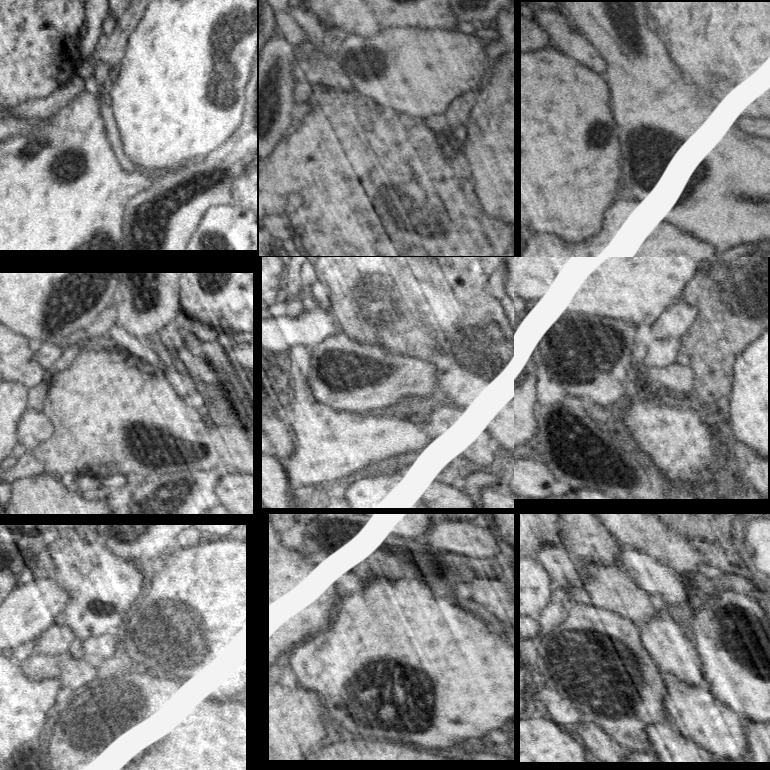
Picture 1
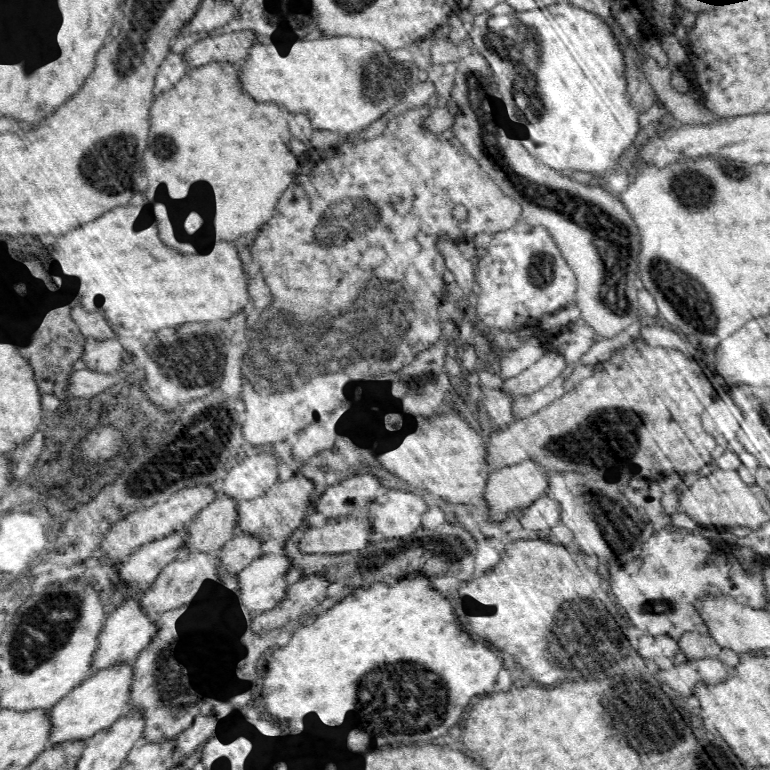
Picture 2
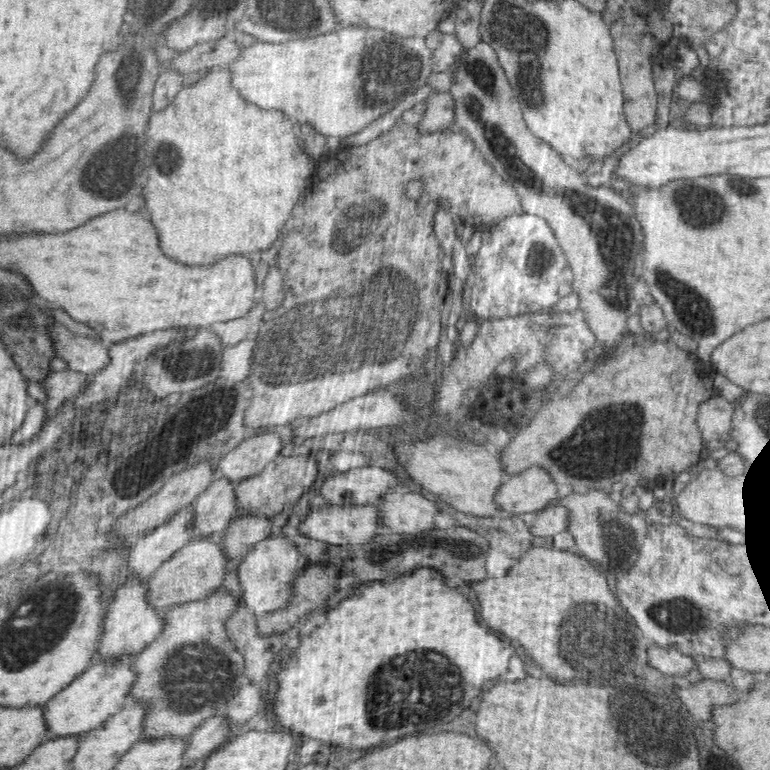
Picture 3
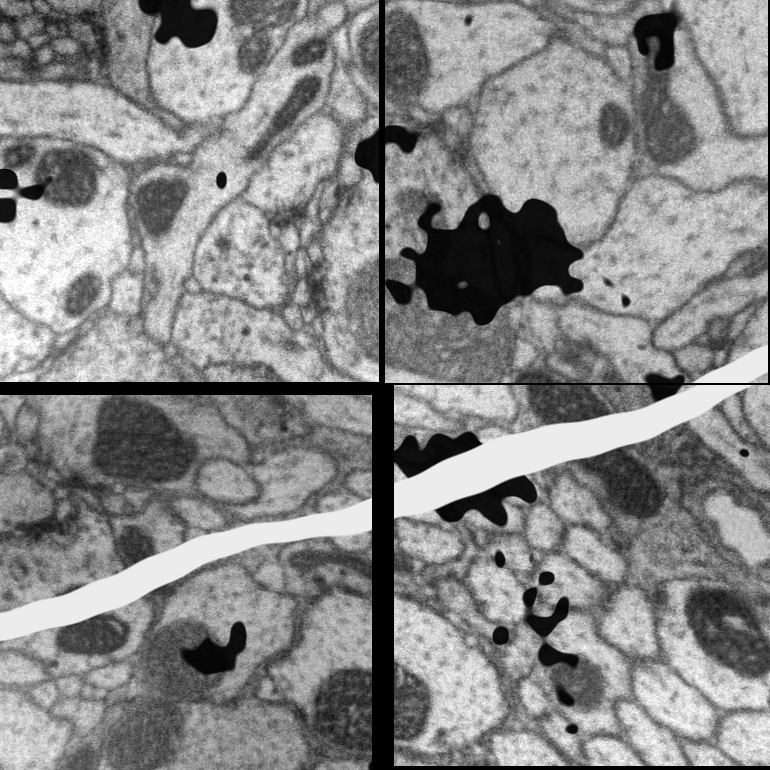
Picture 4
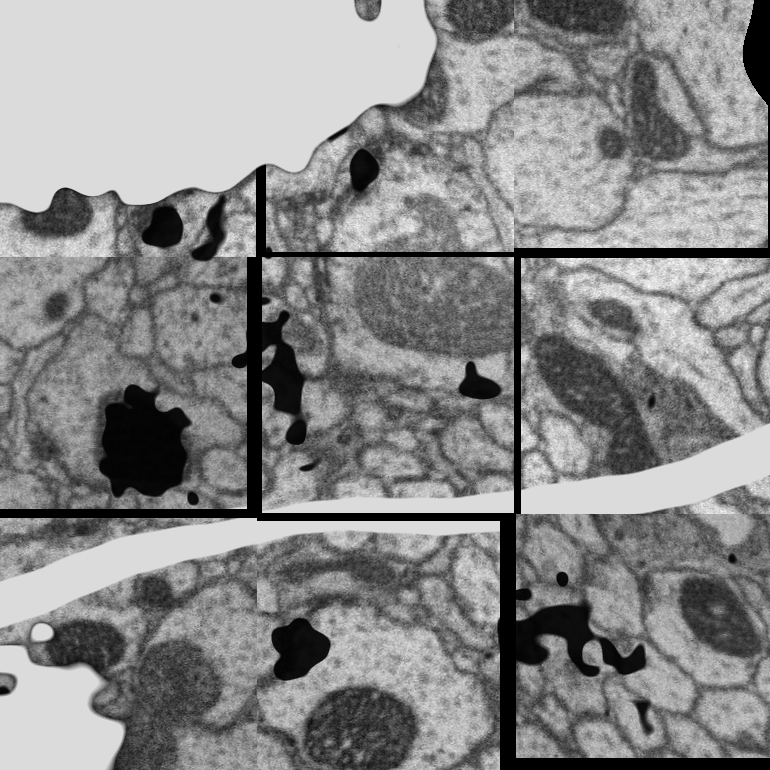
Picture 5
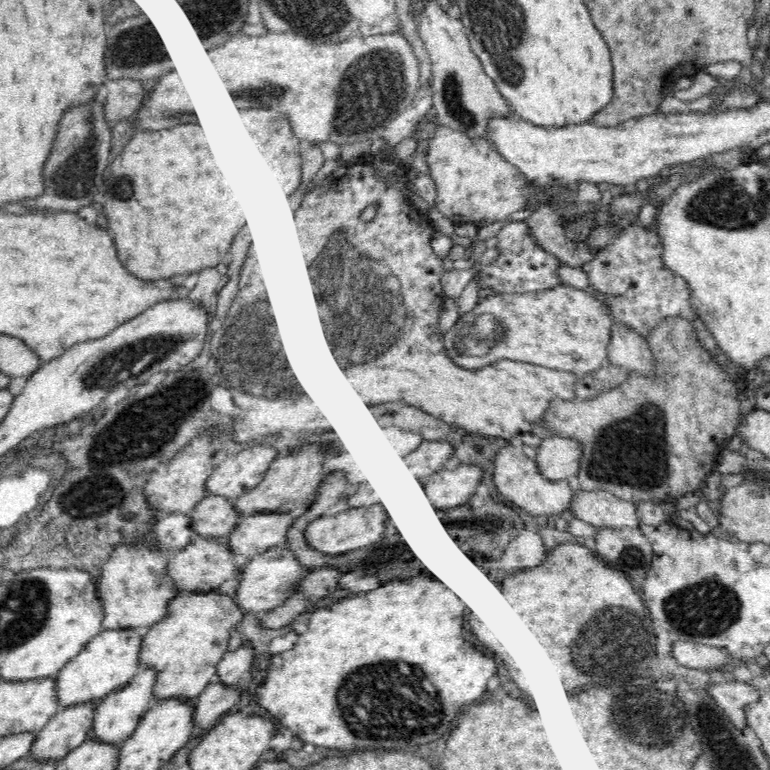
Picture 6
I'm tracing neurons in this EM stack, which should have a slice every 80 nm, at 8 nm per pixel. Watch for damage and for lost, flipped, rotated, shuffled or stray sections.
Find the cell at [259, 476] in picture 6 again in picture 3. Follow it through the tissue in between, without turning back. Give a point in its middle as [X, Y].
[245, 460]

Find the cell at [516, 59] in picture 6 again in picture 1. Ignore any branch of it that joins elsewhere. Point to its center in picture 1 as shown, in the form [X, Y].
[179, 93]

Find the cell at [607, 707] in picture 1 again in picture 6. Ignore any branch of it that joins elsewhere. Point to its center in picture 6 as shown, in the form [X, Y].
[181, 651]

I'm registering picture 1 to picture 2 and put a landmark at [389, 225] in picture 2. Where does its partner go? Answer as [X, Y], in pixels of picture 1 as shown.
[373, 215]

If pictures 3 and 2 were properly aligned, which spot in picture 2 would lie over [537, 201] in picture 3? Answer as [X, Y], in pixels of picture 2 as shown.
[533, 211]

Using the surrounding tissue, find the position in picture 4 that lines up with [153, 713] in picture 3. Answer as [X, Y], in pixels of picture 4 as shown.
[620, 721]

